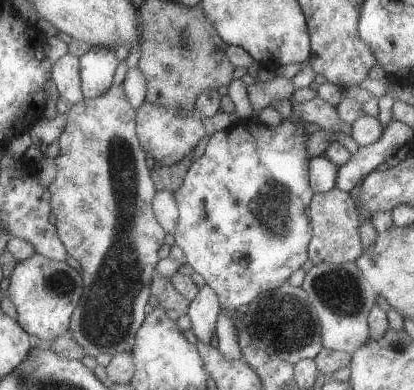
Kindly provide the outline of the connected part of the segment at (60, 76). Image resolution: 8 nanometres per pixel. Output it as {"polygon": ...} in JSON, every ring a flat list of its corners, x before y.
{"polygon":[[70,54,58,58,51,64,51,77,58,96,67,105,74,105,83,100,79,78,79,60]]}

